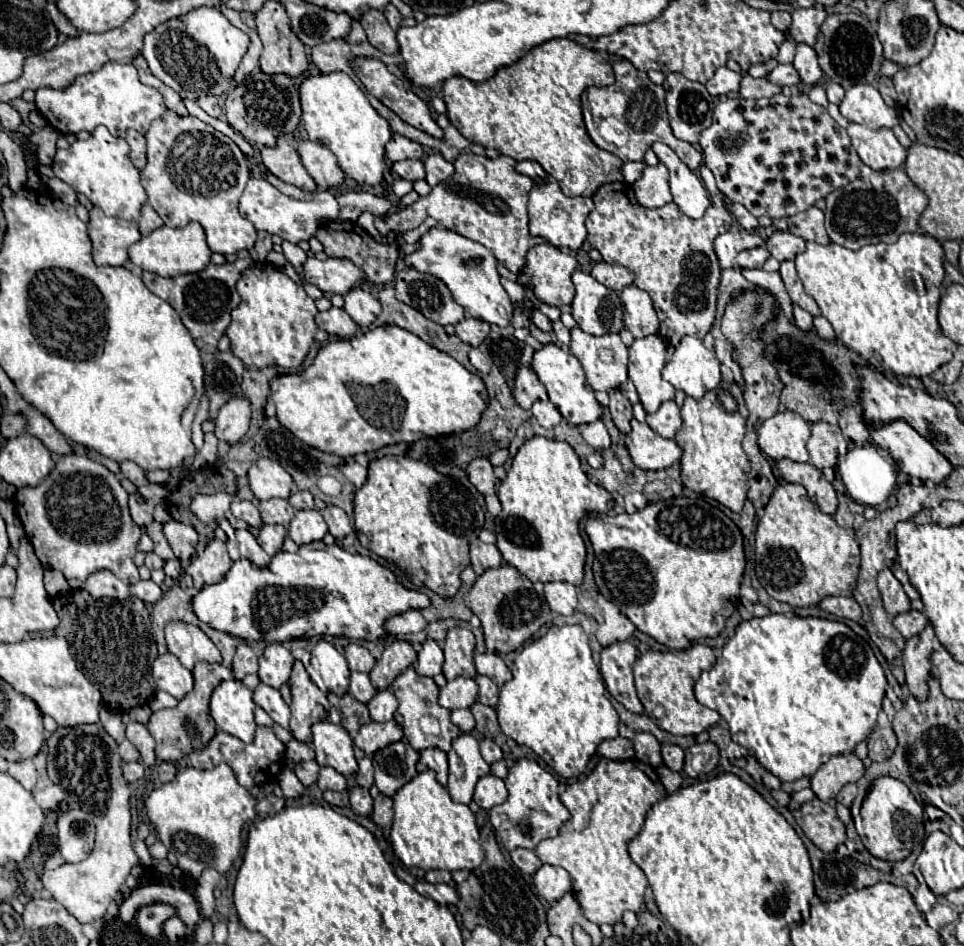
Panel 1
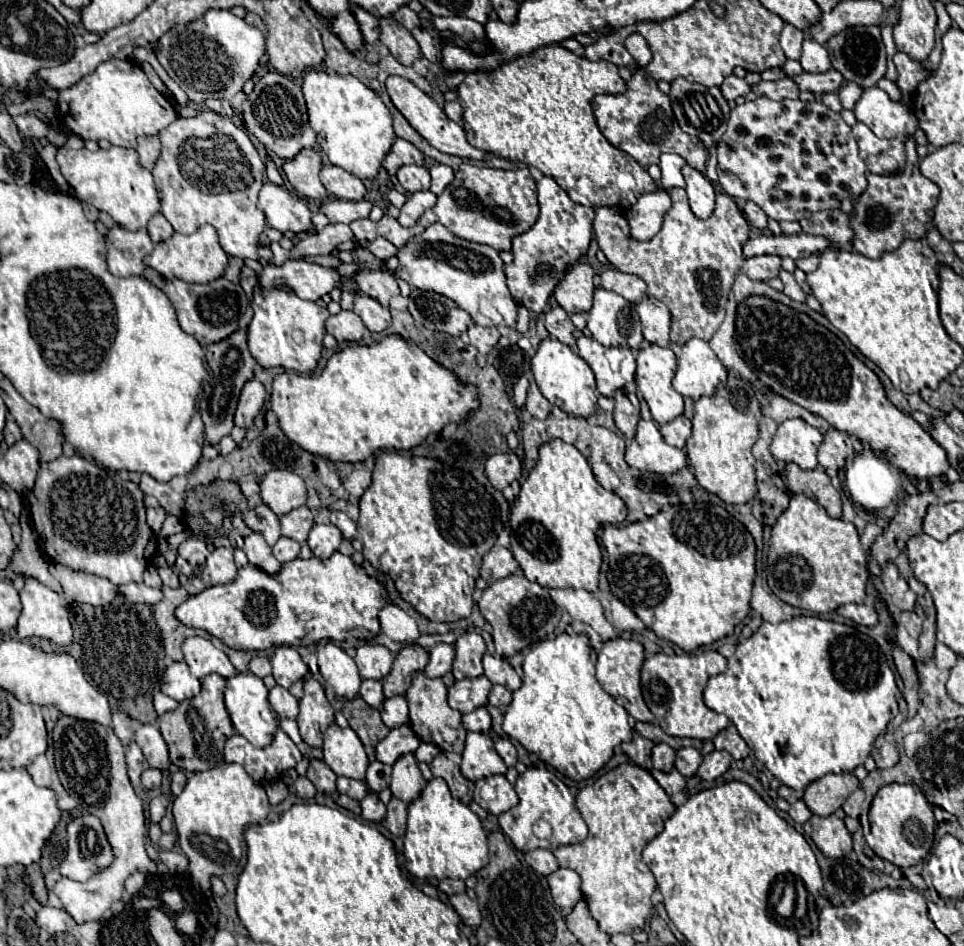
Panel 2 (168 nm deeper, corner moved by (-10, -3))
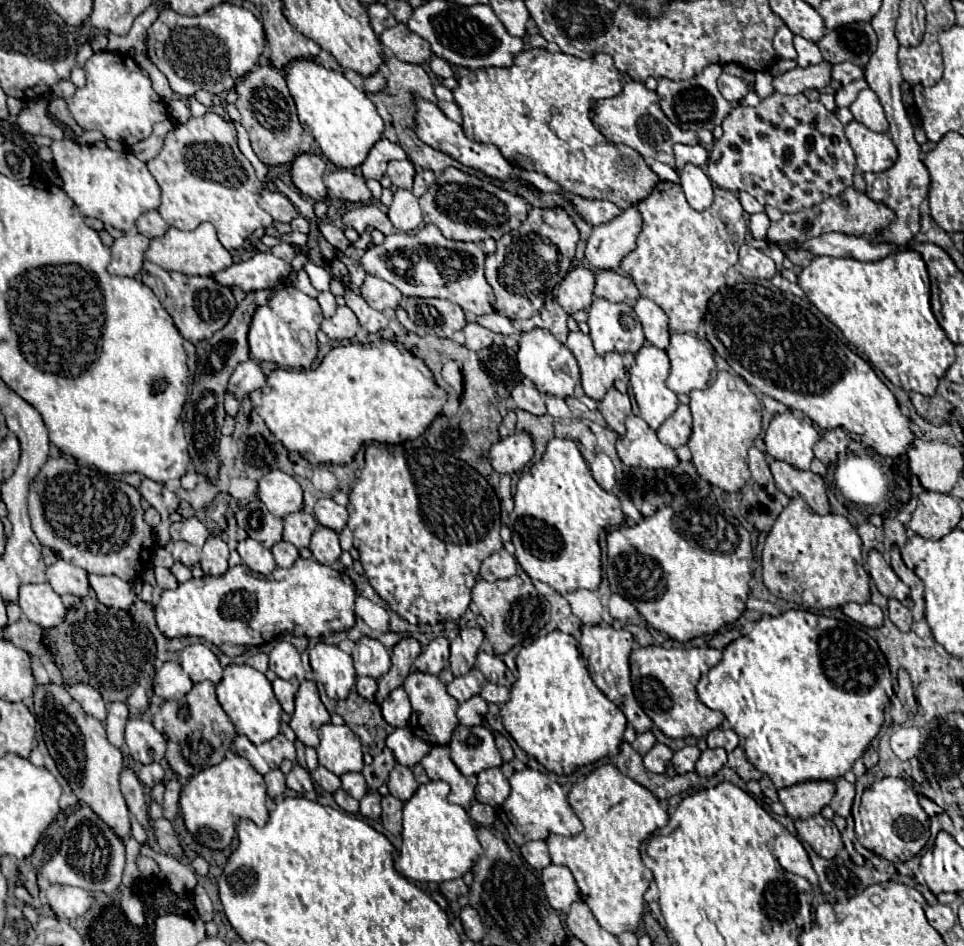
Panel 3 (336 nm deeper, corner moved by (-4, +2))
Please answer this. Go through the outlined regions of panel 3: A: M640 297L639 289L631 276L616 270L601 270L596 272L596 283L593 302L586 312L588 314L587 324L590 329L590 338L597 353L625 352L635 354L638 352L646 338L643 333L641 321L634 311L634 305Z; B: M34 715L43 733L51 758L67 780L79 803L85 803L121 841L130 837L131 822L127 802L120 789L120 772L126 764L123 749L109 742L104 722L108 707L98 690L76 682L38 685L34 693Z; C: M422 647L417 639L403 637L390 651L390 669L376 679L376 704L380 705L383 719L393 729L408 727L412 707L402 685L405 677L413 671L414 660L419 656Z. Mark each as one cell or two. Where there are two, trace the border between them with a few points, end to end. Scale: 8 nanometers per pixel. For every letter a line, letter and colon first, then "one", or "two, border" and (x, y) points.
A: two, border (594, 297), (605, 297), (611, 301), (624, 301), (633, 307)
B: two, border (66, 685), (66, 692), (78, 705), (89, 715), (103, 723)
C: two, border (401, 687), (396, 687), (380, 705)

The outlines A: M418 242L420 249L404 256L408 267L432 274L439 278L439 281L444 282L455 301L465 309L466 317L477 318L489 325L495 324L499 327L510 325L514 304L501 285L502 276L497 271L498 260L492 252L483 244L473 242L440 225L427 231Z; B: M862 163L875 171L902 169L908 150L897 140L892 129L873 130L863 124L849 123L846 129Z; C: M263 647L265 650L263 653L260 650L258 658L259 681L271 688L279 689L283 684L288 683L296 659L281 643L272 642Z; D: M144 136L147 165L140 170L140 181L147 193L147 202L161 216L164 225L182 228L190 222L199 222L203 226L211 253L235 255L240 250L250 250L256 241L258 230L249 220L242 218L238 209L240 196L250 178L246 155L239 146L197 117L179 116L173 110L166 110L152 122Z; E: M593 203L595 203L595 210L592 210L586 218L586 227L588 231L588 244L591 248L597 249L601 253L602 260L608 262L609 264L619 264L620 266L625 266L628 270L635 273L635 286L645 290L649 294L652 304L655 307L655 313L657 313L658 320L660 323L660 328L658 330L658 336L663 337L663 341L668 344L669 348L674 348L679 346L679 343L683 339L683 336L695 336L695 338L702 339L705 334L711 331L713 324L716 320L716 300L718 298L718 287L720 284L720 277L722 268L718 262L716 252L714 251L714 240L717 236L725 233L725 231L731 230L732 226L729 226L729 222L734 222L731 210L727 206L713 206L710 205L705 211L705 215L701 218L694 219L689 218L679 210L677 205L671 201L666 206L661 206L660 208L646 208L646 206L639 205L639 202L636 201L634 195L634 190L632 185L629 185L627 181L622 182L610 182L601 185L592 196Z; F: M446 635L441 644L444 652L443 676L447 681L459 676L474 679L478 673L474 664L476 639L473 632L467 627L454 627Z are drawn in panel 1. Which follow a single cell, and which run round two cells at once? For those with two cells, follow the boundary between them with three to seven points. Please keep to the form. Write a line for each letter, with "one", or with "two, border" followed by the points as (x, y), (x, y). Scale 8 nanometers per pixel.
A: one
B: one
C: one
D: one
E: one
F: one

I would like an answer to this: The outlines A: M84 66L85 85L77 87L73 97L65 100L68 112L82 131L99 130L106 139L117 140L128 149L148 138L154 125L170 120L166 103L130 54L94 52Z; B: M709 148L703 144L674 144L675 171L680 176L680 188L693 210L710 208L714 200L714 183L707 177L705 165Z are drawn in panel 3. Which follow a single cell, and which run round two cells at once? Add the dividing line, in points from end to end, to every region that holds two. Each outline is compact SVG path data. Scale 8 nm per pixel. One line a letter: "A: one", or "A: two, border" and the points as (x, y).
A: one
B: two, border (704, 168), (687, 163), (678, 171)

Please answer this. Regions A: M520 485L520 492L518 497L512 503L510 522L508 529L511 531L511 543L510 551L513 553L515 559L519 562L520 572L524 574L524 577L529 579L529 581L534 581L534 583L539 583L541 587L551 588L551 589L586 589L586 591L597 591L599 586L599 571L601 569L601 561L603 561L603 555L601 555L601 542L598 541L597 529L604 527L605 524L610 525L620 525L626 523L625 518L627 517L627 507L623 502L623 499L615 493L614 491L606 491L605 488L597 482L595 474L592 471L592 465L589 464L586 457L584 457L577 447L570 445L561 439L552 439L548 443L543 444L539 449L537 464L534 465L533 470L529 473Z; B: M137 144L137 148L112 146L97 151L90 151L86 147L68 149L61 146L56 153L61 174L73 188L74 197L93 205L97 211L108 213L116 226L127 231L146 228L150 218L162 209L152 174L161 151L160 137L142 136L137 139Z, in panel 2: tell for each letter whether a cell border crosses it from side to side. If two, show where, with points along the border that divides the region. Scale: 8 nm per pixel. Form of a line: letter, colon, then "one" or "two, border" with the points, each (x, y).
A: one
B: two, border (136, 148), (137, 160), (145, 168), (151, 170)

